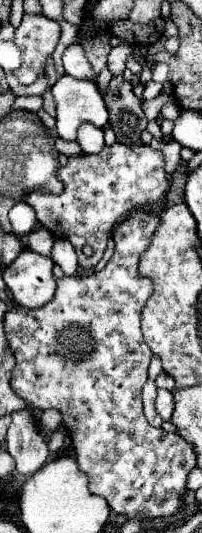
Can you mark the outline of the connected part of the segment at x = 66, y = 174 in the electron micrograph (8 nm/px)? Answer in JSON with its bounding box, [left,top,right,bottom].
[25,143,169,269]

